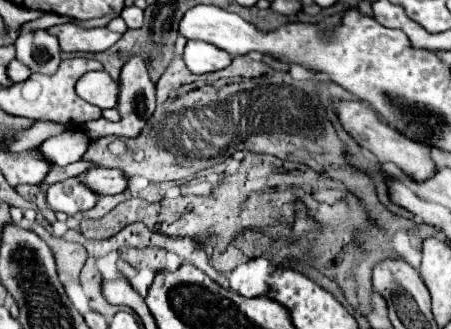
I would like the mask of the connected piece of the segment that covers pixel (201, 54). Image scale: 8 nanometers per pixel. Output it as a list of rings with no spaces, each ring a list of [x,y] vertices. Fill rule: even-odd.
[[[191,40],[185,44],[183,60],[193,74],[207,74],[207,72],[223,70],[225,66],[229,66],[231,54],[223,52],[221,48],[215,48],[213,44]]]

